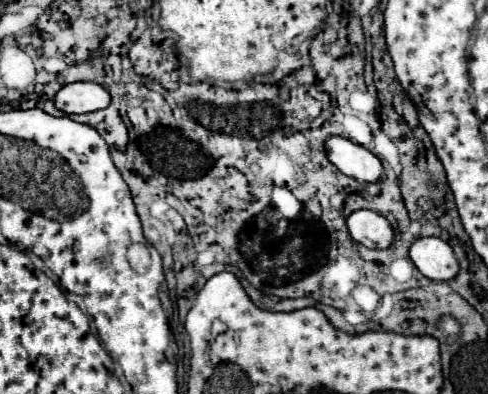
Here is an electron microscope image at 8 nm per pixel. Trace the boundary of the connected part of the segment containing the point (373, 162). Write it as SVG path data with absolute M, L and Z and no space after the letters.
M331 137L327 143L329 161L347 177L365 183L377 183L383 173L383 165L379 157L375 157L363 145L357 145L345 137Z

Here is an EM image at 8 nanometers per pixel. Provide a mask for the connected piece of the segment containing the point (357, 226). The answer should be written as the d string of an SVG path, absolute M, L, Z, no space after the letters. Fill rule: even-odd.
M361 209L347 217L347 227L353 241L369 249L387 249L393 243L393 227L375 211Z

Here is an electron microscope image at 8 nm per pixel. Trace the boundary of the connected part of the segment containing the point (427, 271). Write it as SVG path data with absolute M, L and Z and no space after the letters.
M421 237L409 251L415 267L433 281L449 281L459 273L459 261L453 249L439 237Z

